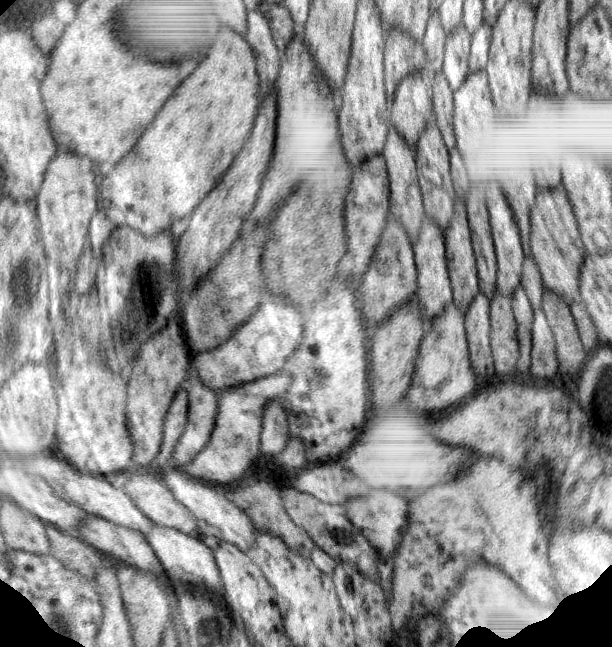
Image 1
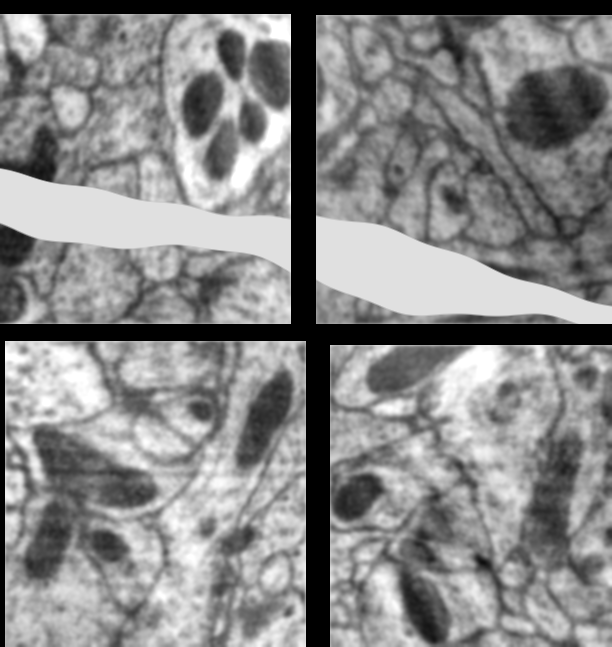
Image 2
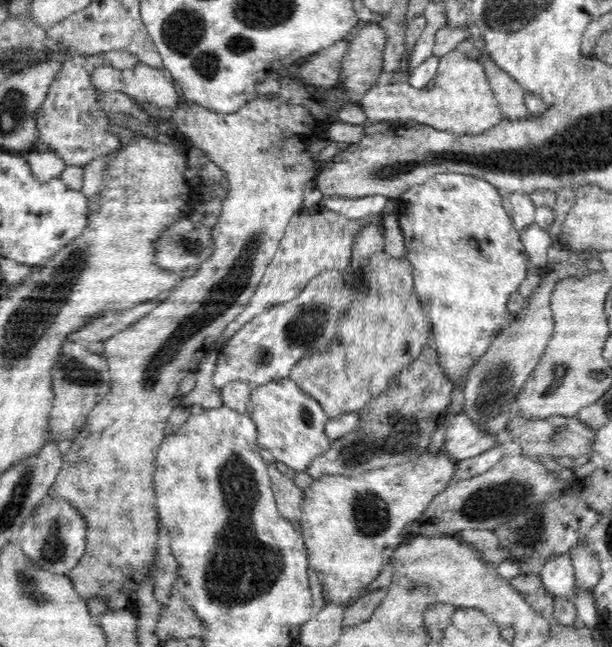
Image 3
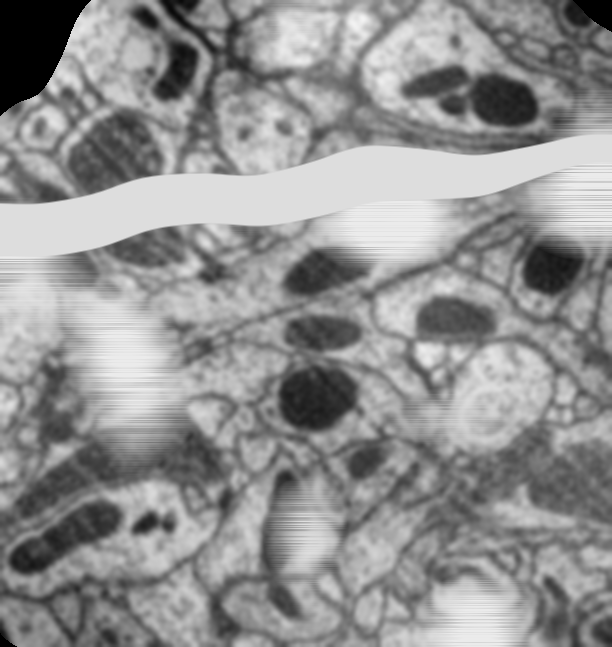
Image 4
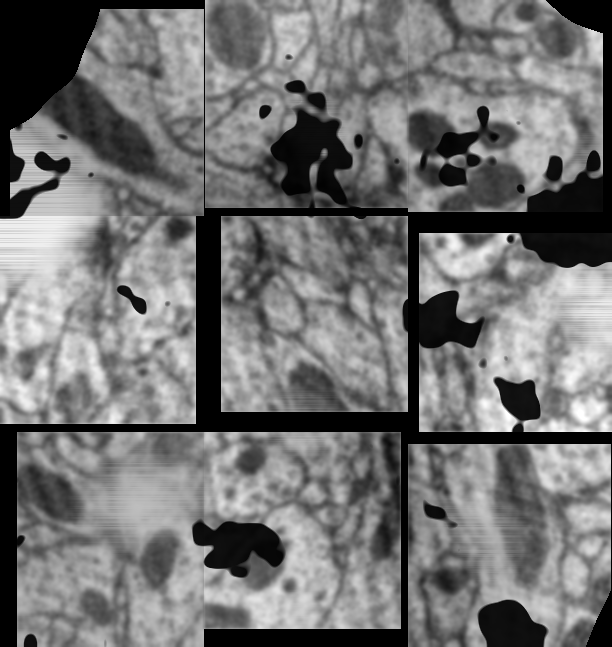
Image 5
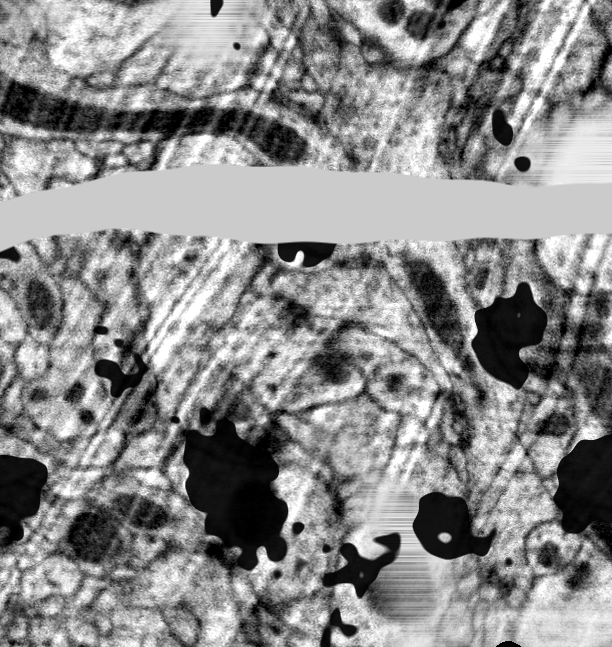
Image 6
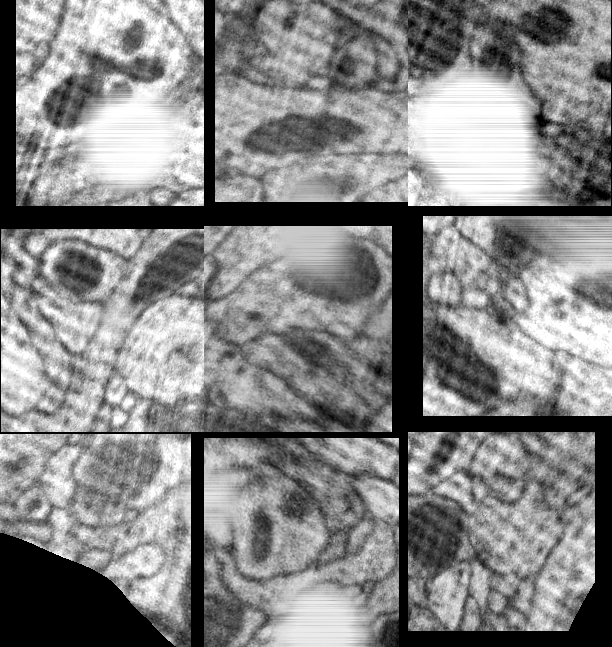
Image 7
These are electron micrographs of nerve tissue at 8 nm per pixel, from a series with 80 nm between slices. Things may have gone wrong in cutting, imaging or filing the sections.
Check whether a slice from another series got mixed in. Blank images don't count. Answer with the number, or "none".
1

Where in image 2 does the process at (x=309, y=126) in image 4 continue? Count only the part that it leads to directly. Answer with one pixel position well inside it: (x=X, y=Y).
(x=163, y=361)

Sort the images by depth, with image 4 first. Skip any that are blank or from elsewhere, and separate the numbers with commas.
4, 7, 2, 6, 3, 5

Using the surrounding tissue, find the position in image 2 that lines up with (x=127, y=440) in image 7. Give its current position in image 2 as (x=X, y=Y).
(x=600, y=378)

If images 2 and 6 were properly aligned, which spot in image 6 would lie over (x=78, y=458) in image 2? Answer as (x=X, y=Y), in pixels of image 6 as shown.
(x=576, y=334)

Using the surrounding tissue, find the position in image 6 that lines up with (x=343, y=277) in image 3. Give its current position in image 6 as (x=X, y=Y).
(x=317, y=321)

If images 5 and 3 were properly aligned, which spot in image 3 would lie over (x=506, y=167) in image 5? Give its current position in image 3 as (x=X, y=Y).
(x=180, y=16)

